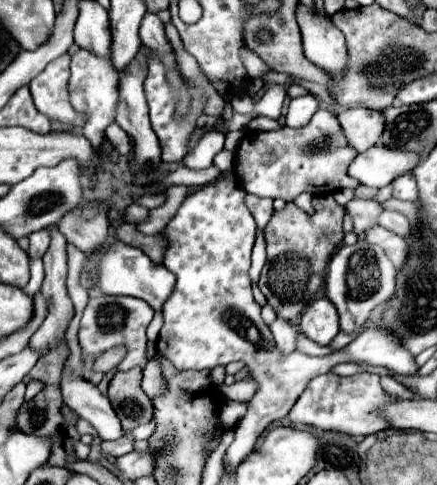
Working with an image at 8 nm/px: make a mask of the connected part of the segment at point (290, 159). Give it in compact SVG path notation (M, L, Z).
M319 109L309 125L301 129L275 129L275 131L249 131L235 151L235 175L247 193L269 199L295 201L297 195L309 193L335 193L337 189L355 189L359 181L347 177L347 165L355 159L355 149L347 145L339 129L339 121L331 111Z

